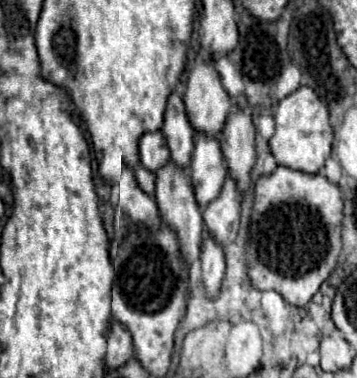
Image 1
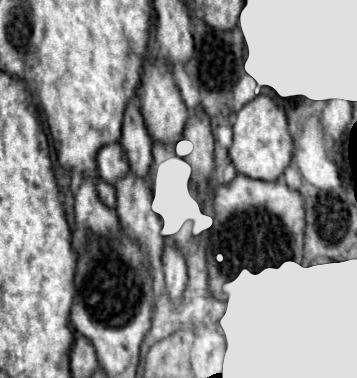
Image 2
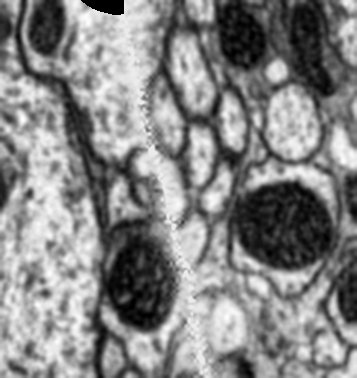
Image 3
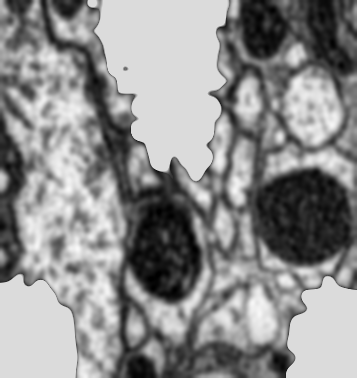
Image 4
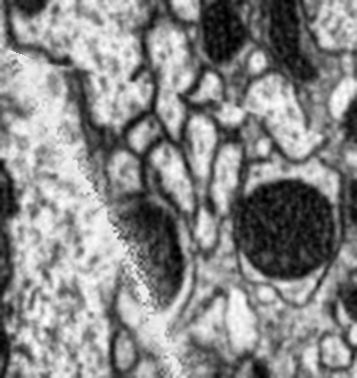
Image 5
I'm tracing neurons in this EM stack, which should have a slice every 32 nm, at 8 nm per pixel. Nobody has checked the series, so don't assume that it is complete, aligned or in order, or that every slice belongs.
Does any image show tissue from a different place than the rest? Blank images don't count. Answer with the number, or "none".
none

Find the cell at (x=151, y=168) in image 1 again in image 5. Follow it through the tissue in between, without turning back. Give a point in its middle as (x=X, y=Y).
(x=147, y=132)

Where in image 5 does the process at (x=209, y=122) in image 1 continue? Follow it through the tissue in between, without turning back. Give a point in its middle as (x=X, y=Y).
(x=169, y=55)

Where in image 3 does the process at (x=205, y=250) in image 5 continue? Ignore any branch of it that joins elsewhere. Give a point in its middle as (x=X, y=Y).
(x=195, y=228)

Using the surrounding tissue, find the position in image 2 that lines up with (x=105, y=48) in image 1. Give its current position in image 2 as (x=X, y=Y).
(x=60, y=39)

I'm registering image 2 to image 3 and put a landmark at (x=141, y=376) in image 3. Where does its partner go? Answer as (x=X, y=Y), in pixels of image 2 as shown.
(x=110, y=375)

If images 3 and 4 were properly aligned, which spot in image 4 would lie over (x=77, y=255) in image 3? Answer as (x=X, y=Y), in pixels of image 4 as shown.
(x=99, y=231)

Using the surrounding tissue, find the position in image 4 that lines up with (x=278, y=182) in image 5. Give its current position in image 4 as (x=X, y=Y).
(x=294, y=169)

